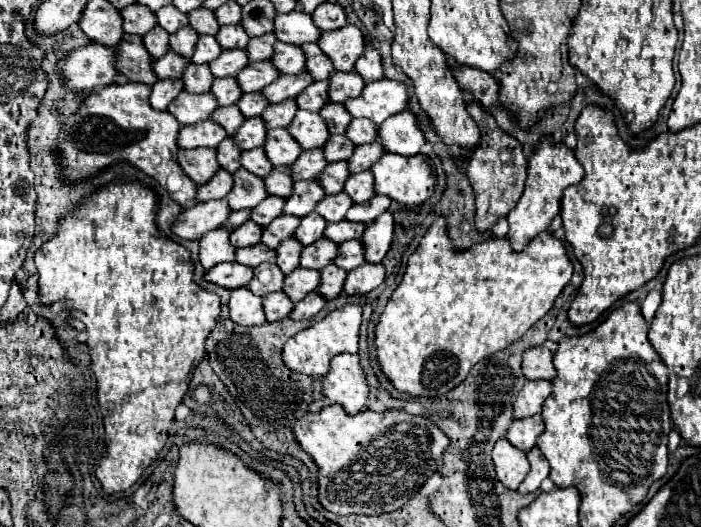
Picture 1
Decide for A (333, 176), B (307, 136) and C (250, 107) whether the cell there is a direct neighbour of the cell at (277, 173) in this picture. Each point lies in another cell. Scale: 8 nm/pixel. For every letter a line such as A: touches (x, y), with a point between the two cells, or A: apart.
A: apart
B: apart
C: apart

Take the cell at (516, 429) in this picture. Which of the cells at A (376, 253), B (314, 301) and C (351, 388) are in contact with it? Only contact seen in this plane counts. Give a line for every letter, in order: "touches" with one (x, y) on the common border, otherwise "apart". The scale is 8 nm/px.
A: apart
B: apart
C: apart

